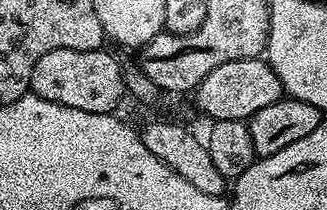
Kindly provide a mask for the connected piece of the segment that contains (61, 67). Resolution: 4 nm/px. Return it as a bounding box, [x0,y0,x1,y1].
[31,48,126,113]

